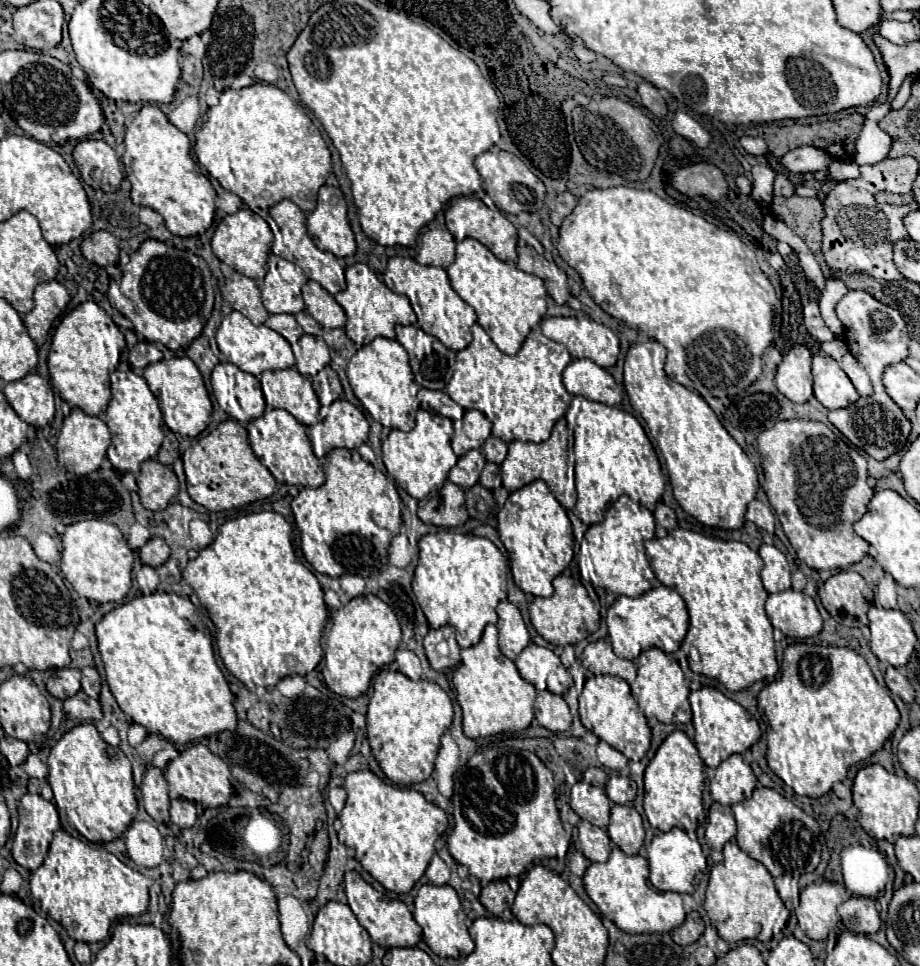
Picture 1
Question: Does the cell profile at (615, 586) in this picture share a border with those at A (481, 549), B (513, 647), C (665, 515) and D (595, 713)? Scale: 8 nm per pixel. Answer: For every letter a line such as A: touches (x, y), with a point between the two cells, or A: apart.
A: apart
B: apart
C: touches (654, 523)
D: apart

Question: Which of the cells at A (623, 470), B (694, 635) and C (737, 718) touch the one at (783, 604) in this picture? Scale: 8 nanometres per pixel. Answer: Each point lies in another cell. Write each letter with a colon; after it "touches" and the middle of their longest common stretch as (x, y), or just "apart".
A: apart
B: touches (767, 614)
C: apart

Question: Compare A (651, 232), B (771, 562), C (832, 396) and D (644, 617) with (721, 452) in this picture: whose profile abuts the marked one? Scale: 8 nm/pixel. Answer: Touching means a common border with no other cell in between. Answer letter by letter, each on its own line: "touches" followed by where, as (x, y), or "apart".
A: touches (667, 374)
B: apart
C: apart
D: apart

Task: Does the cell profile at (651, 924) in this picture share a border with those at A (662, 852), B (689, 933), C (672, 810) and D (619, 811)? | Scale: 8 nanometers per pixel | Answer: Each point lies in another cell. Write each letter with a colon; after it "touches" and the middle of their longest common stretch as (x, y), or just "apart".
A: touches (651, 882)
B: touches (679, 924)
C: apart
D: touches (626, 853)

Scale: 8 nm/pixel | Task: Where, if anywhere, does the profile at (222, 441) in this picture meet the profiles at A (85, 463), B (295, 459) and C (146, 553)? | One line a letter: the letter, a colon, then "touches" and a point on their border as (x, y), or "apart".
A: apart
B: touches (257, 456)
C: apart

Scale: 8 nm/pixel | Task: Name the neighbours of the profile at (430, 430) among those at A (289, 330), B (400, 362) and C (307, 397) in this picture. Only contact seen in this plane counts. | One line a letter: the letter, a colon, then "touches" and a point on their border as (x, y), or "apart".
A: apart
B: touches (412, 427)
C: apart

